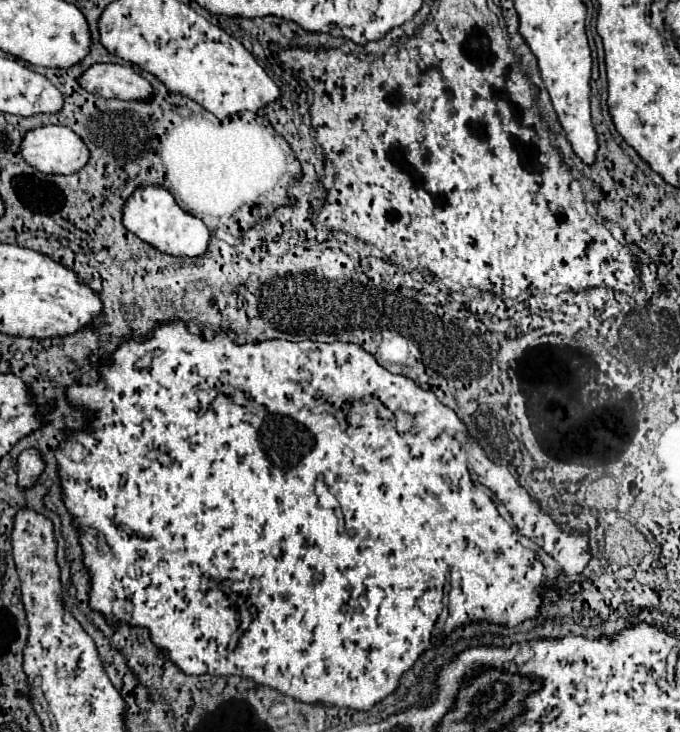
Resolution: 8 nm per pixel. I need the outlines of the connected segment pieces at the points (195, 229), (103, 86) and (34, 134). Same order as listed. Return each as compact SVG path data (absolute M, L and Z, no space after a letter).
M156 186L138 188L126 202L122 222L132 234L142 238L144 242L150 242L150 246L170 256L196 258L196 256L206 254L208 244L210 244L210 230L206 228L206 224L200 218L186 214L176 204L172 194L164 188L156 188Z
M94 64L82 74L80 84L102 98L148 100L152 96L150 82L132 66L122 64Z
M40 126L26 134L22 140L22 156L24 160L44 174L76 174L90 160L90 150L84 140L66 126Z

